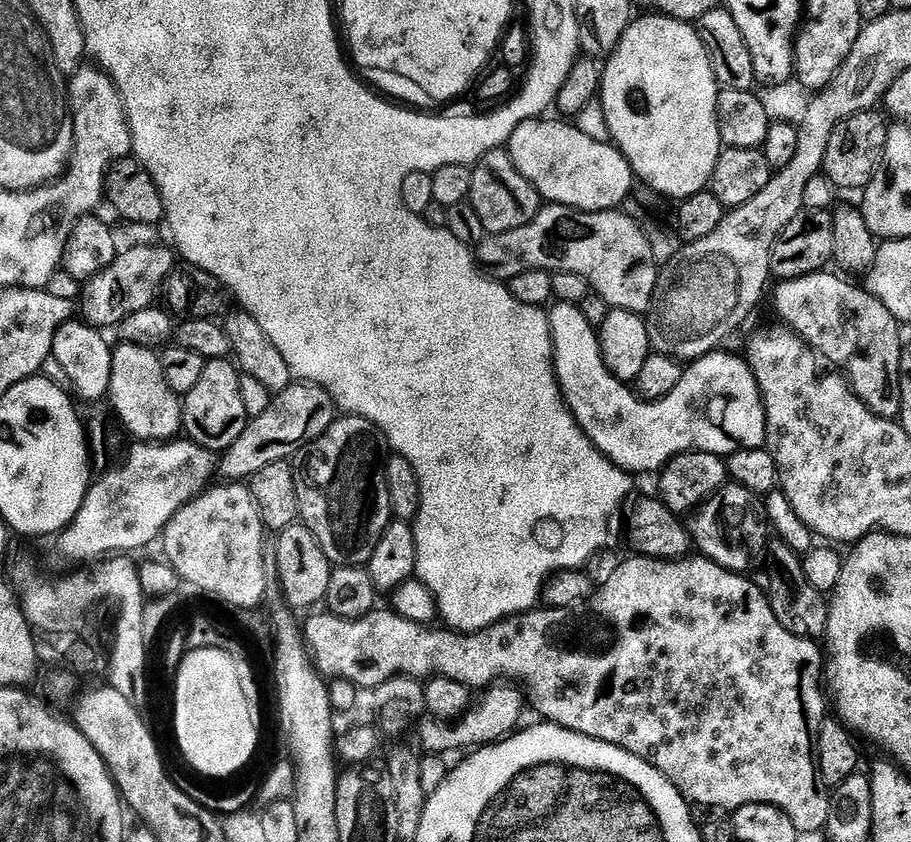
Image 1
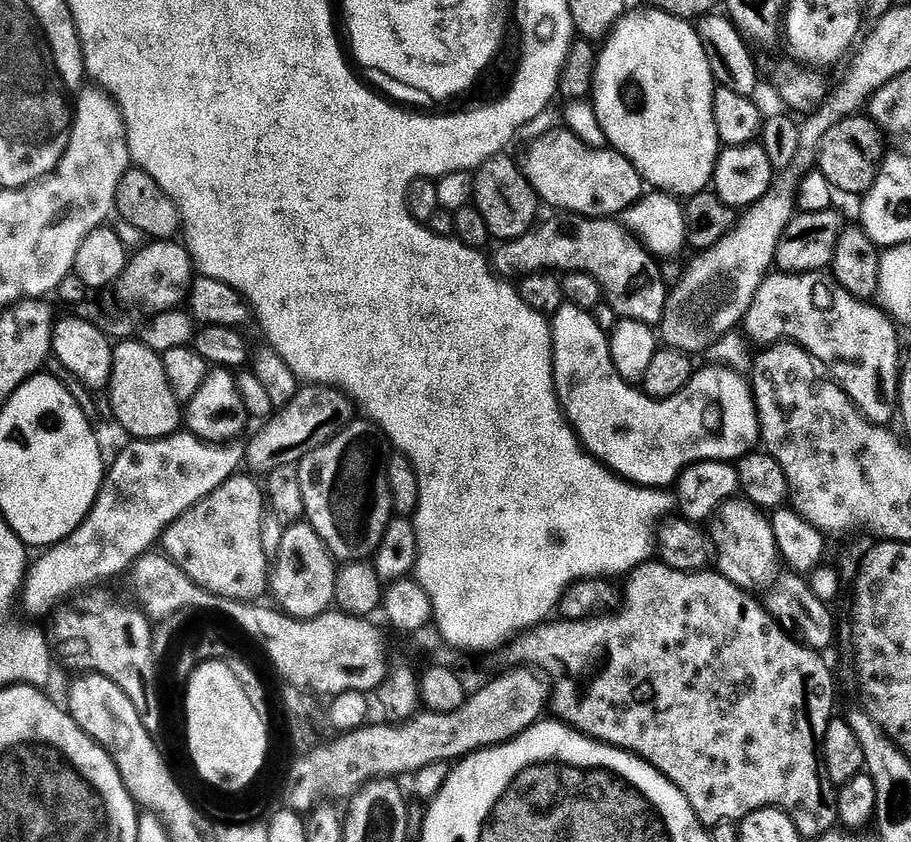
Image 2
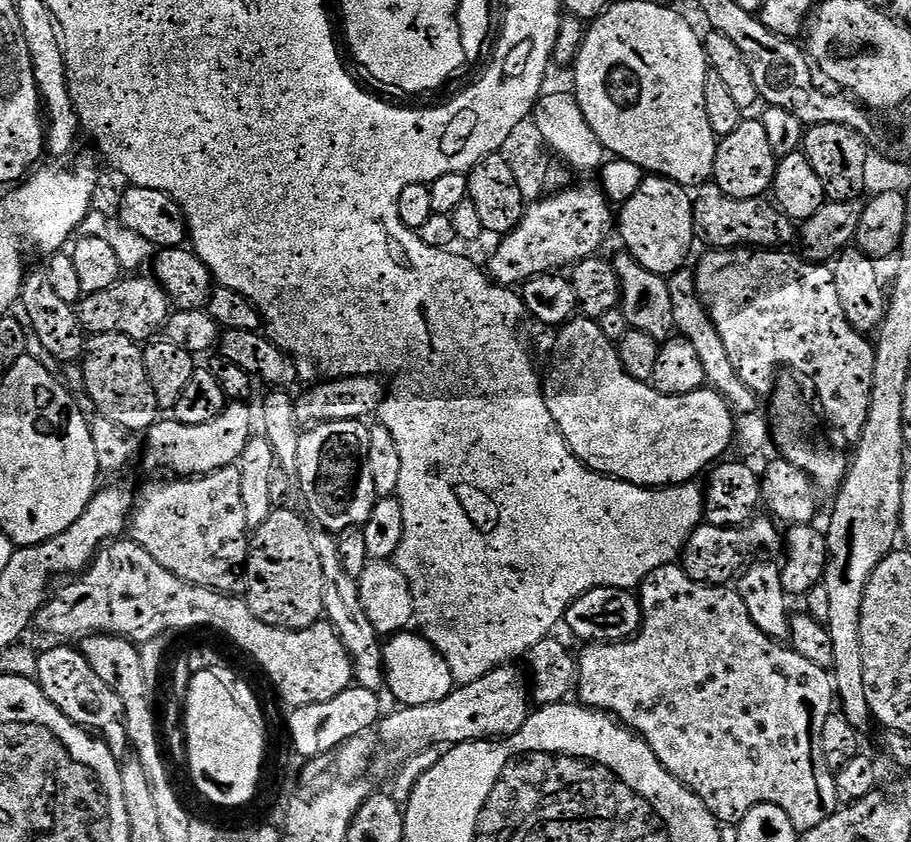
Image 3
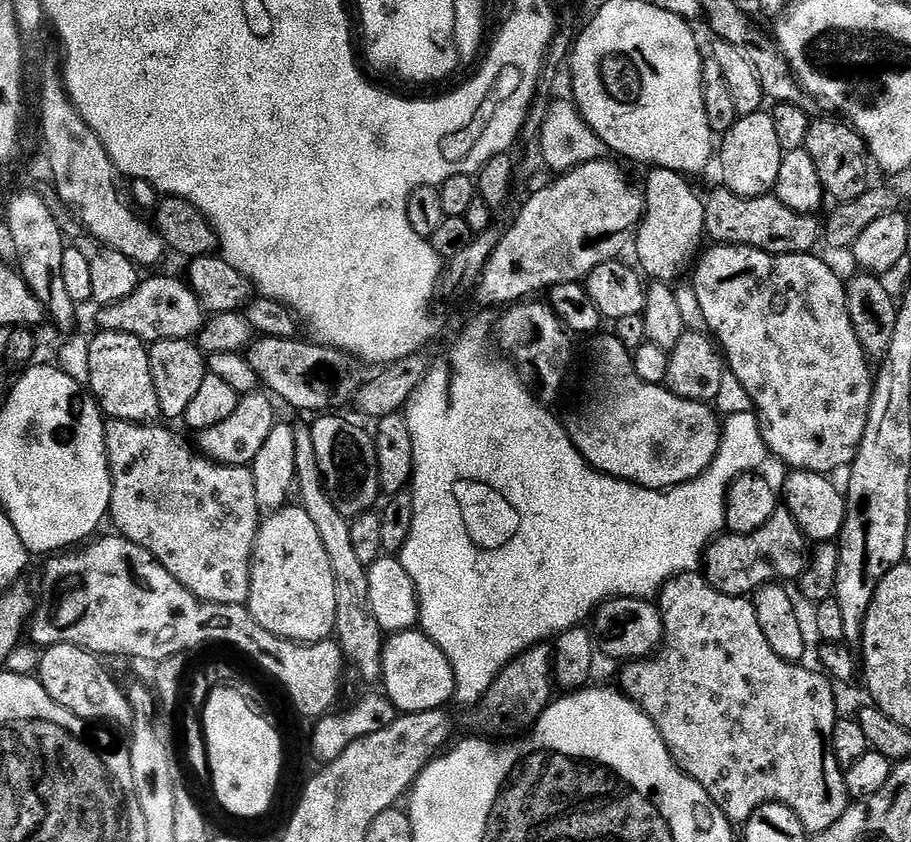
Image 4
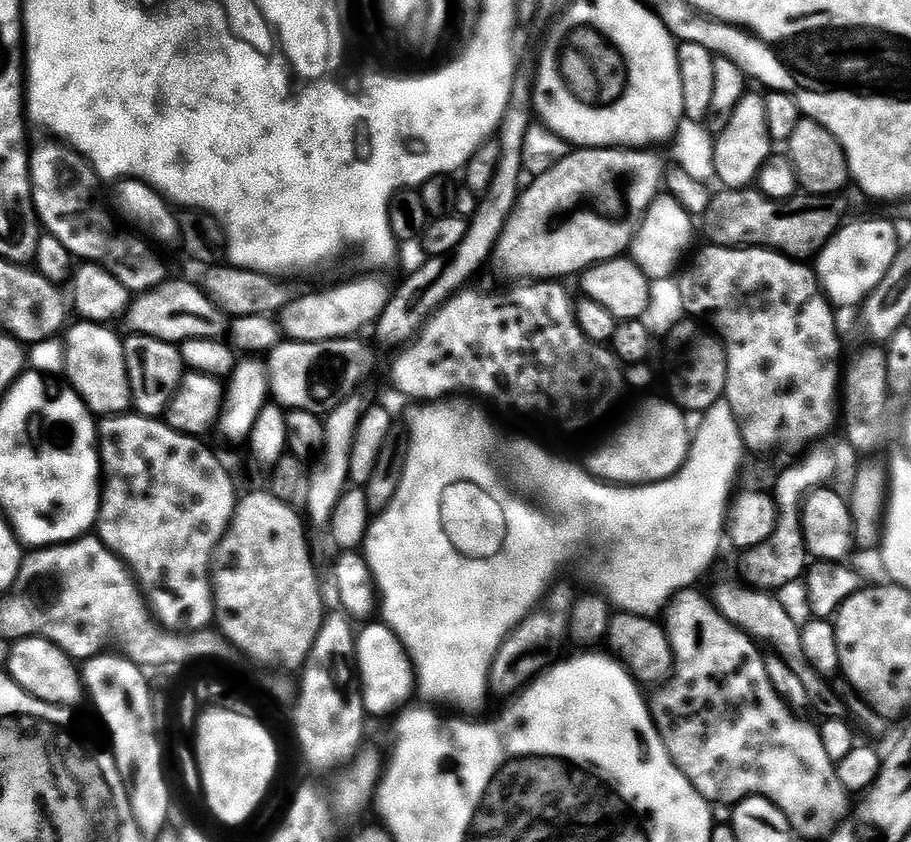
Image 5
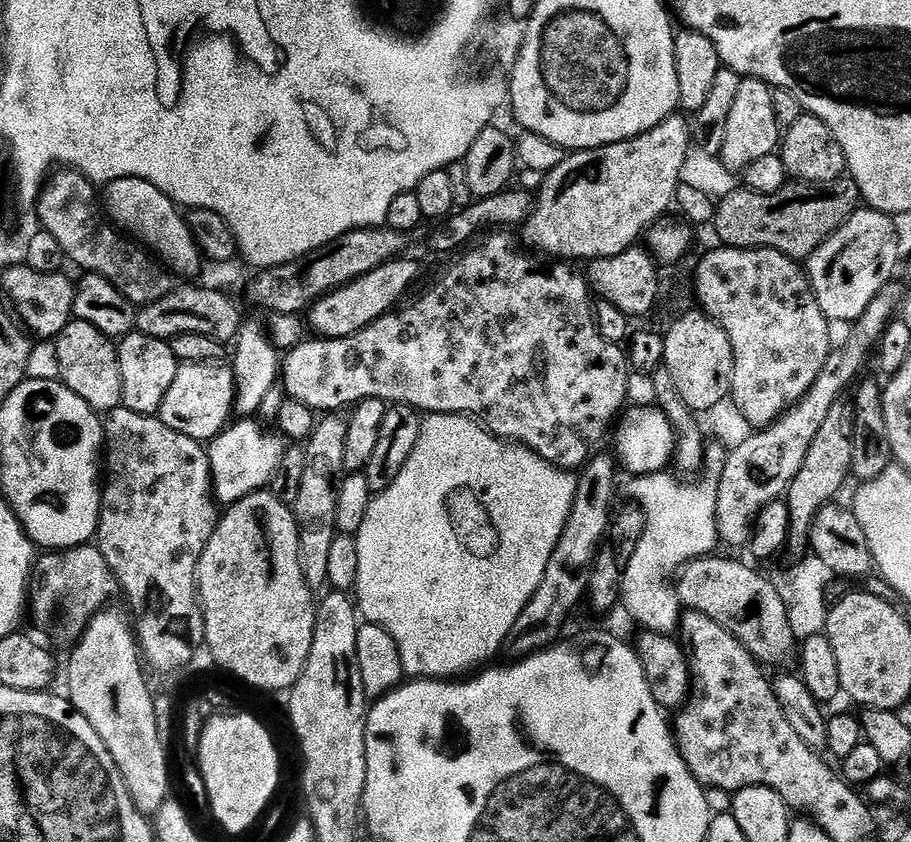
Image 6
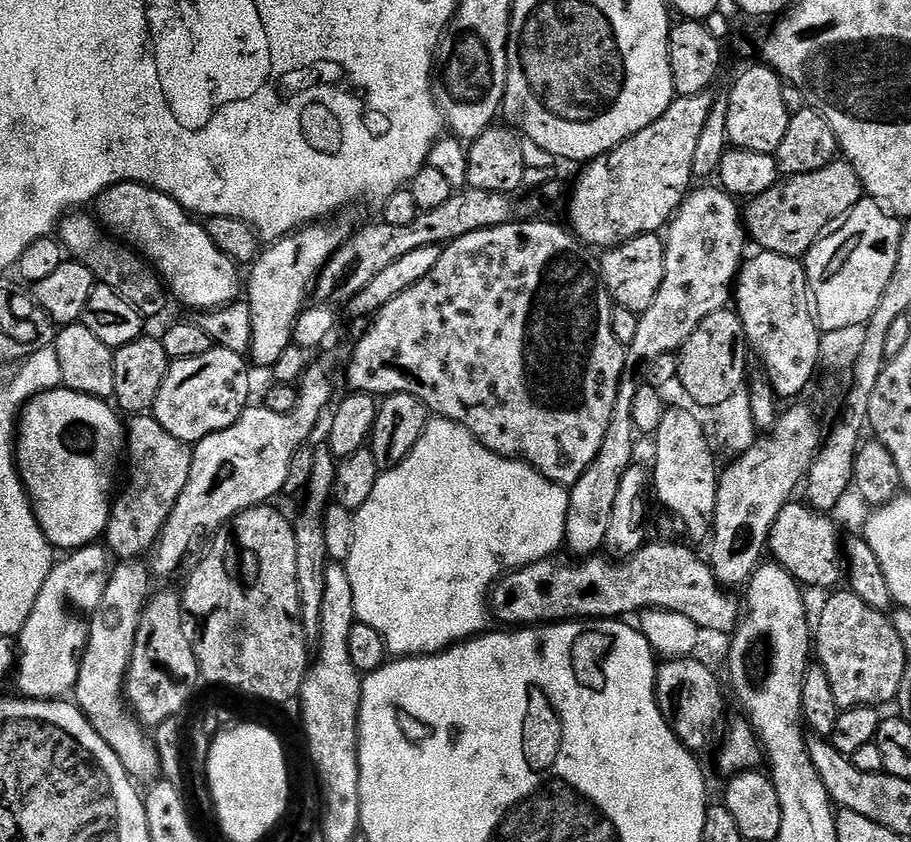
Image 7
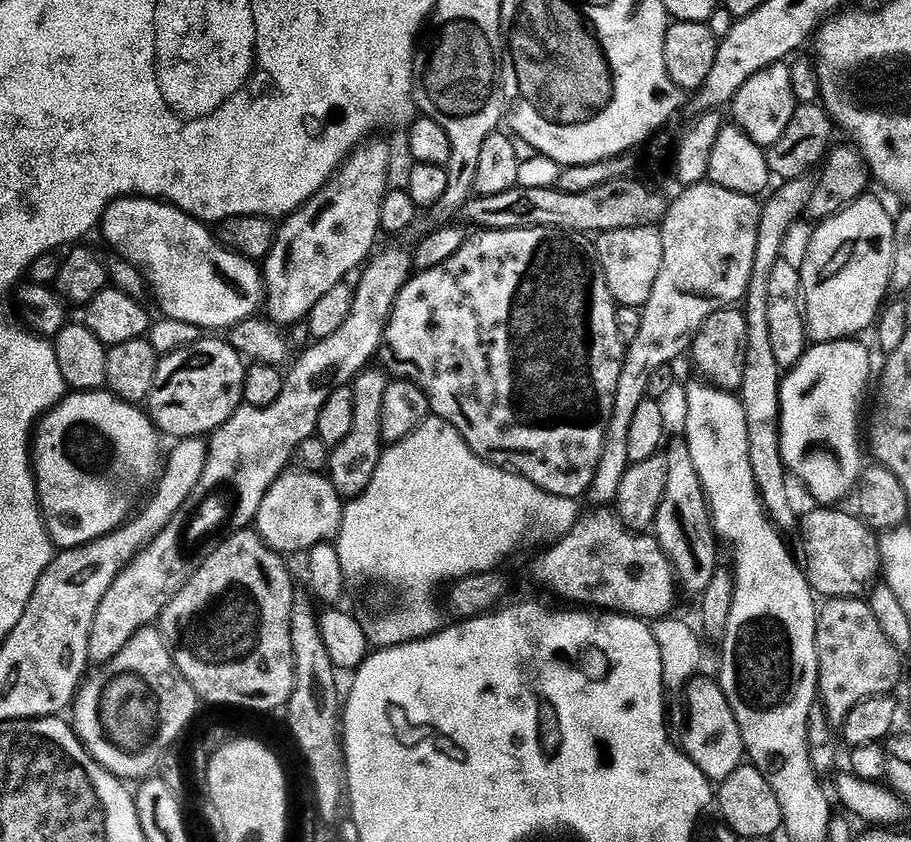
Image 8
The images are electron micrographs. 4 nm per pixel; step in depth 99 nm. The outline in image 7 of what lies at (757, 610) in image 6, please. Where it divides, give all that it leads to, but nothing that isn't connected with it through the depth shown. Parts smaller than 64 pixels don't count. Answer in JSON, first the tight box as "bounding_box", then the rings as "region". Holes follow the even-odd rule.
{"bounding_box":[491,543,742,633],"region":[[[645,543],[643,548],[639,548],[633,556],[627,557],[623,562],[613,562],[603,555],[593,554],[579,562],[572,562],[576,564],[556,565],[555,559],[549,558],[513,572],[506,572],[491,587],[491,615],[495,619],[497,616],[504,626],[536,626],[541,622],[568,622],[573,618],[611,620],[627,617],[627,612],[639,614],[645,610],[659,610],[686,614],[686,618],[690,618],[690,622],[697,624],[705,633],[735,632],[742,616],[741,605],[739,608],[735,598],[731,596],[733,593],[716,580],[709,561],[704,558],[699,560],[687,543],[684,543],[685,545],[652,543]]]}

